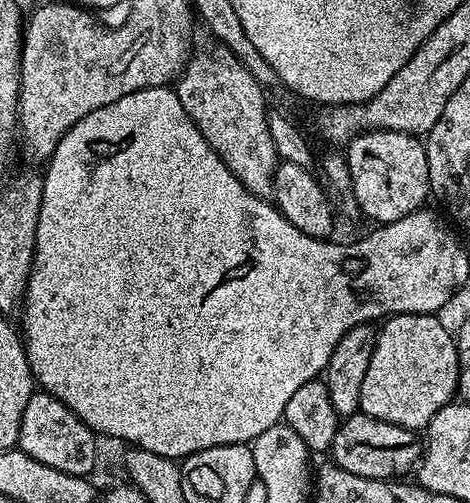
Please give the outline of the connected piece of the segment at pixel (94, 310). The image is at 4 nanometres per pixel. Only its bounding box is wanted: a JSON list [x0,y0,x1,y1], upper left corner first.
[19,86,353,461]

